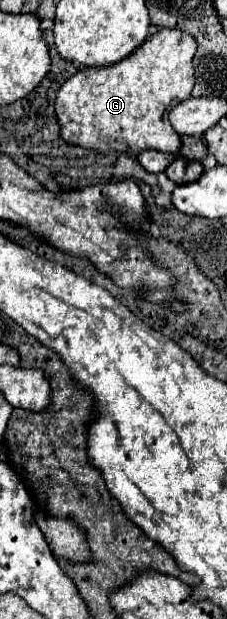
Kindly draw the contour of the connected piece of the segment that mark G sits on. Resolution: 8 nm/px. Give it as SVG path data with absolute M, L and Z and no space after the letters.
M161 27L153 35L149 35L131 55L125 59L109 65L109 67L83 67L71 79L67 79L55 101L55 113L61 125L61 137L67 143L89 147L97 153L109 151L123 151L127 155L139 153L143 149L157 149L165 153L179 155L183 147L181 135L171 127L169 119L163 123L163 115L169 113L169 107L175 101L187 99L195 85L193 77L193 55L197 51L197 41L191 33L183 29L169 29Z

